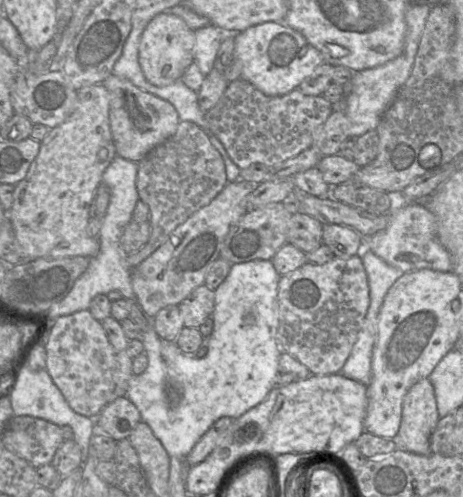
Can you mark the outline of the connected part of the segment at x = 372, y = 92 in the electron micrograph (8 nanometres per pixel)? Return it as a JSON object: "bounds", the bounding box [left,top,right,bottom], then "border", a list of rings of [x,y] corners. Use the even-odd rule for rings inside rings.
{"bounds":[345,5,434,139],"border":[[[408,5],[405,12],[407,31],[404,47],[399,56],[387,63],[362,71],[353,72],[350,79],[352,90],[347,99],[345,115],[349,121],[348,138],[356,139],[368,131],[377,128],[381,117],[394,102],[400,88],[409,78],[418,51],[419,42],[427,18],[434,5]]]}

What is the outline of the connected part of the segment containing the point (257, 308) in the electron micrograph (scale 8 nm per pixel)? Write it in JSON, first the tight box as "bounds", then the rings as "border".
{"bounds":[126,260,282,459],"border":[[[252,260],[244,263],[235,263],[225,280],[214,290],[214,310],[212,318],[214,322],[213,331],[208,337],[208,352],[203,358],[196,358],[195,354],[184,354],[175,342],[161,338],[155,331],[153,317],[146,314],[148,320],[147,330],[142,333],[144,353],[148,357],[148,365],[140,375],[132,375],[128,382],[126,397],[130,399],[140,412],[142,421],[152,429],[156,438],[162,443],[170,457],[187,459],[196,443],[209,430],[209,428],[220,418],[230,417],[237,419],[253,407],[263,402],[269,393],[275,388],[275,377],[278,370],[279,359],[282,350],[278,342],[278,283],[280,275],[277,273],[271,260]]]}

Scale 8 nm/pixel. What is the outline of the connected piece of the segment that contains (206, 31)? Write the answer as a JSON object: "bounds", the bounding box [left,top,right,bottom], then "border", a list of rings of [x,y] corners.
{"bounds":[194,25,220,76],"border":[[[209,25],[195,31],[194,61],[205,76],[214,68],[216,54],[220,47],[220,31],[214,25]]]}

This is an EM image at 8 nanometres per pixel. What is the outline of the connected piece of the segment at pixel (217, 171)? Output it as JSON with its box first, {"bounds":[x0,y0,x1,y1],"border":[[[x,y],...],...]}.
{"bounds":[128,121,227,268],"border":[[[180,121],[172,137],[138,162],[136,188],[139,198],[149,207],[151,233],[139,251],[128,254],[129,266],[135,268],[150,256],[177,226],[208,205],[227,183],[224,161],[205,132],[194,122]]]}

